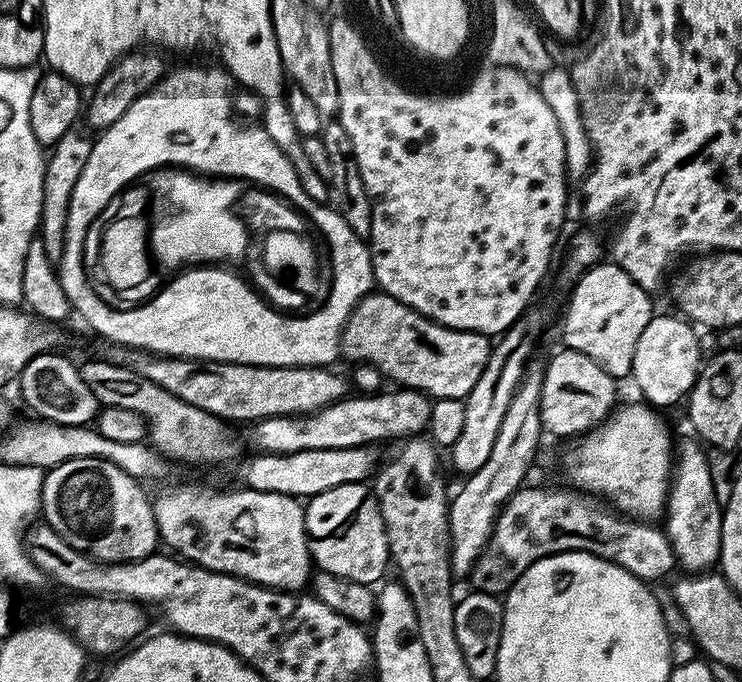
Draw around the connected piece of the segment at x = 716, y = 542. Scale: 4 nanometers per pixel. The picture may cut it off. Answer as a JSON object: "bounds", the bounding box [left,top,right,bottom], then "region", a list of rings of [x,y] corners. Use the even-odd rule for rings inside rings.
{"bounds":[666,440,724,574],"region":[[[692,440],[686,441],[681,448],[679,445],[674,452],[674,475],[666,505],[666,531],[679,571],[682,570],[684,574],[704,574],[715,569],[720,562],[724,509],[718,498],[714,498],[714,481],[710,479],[705,445]]]}

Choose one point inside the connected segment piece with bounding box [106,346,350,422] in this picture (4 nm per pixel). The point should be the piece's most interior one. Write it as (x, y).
(231, 391)

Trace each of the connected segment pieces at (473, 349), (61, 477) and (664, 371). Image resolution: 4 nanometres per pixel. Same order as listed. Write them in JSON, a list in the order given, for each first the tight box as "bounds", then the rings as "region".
[{"bounds":[340,290,494,401],"region":[[[373,290],[357,304],[350,314],[346,326],[340,335],[340,356],[352,360],[353,365],[373,364],[378,366],[385,381],[396,386],[415,388],[416,391],[429,397],[441,400],[454,398],[465,401],[474,386],[478,386],[478,378],[482,378],[482,370],[490,362],[490,354],[494,347],[493,341],[480,332],[458,330],[450,326],[442,326],[422,314],[418,314],[410,306],[398,302],[383,290]]]},{"bounds":[40,458,160,564],"region":[[[70,458],[44,474],[40,511],[43,523],[49,524],[70,546],[86,556],[109,564],[123,564],[126,560],[141,560],[157,551],[160,531],[156,528],[153,501],[144,493],[145,485],[126,470],[118,470],[114,462],[102,458]]]},{"bounds":[631,315,702,410],"region":[[[653,315],[646,330],[642,330],[642,335],[638,337],[638,346],[634,346],[631,383],[636,383],[637,390],[644,395],[641,397],[647,403],[660,410],[665,410],[679,400],[681,403],[687,397],[702,367],[697,329],[687,319],[676,316]]]}]

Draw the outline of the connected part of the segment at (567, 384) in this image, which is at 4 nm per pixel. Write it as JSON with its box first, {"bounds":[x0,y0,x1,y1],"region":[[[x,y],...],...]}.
{"bounds":[540,347,617,438],"region":[[[561,347],[560,352],[546,360],[544,377],[542,378],[542,398],[540,399],[540,422],[545,433],[552,436],[568,436],[575,438],[597,424],[617,407],[617,377],[606,374],[594,358],[586,358],[586,354],[578,354],[578,350]]]}

